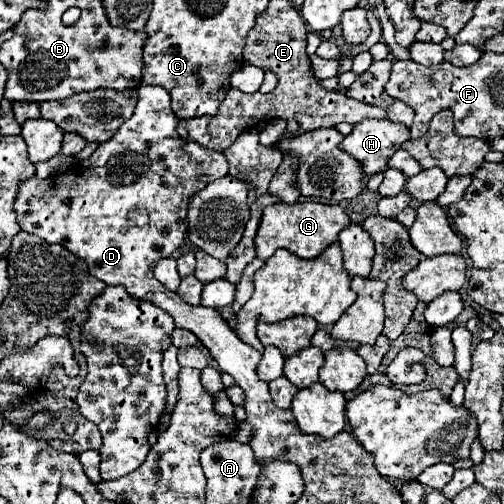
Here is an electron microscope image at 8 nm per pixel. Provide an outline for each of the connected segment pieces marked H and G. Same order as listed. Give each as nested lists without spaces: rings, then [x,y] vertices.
[[[364,119],[354,125],[350,135],[344,137],[344,141],[340,143],[340,149],[346,151],[348,155],[352,155],[360,163],[364,177],[372,177],[372,175],[388,169],[388,159],[408,139],[410,139],[410,129],[400,123],[392,123],[388,119]]]
[[[298,201],[294,205],[274,203],[264,209],[258,233],[256,233],[256,255],[260,259],[268,259],[276,249],[288,249],[290,253],[302,259],[318,257],[326,247],[330,247],[342,229],[350,225],[348,213],[340,205],[324,205],[318,201]]]

